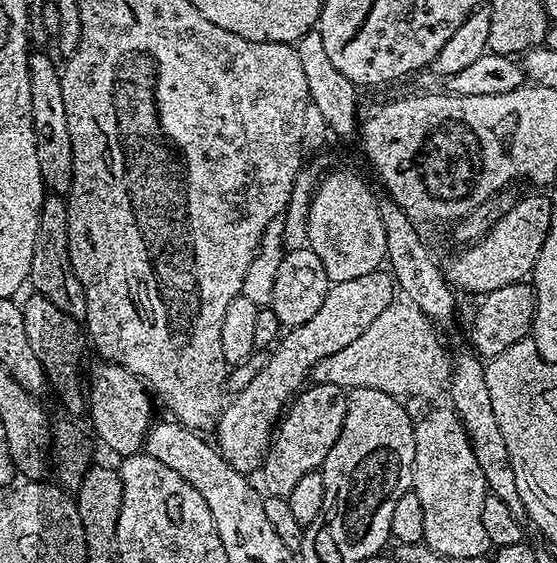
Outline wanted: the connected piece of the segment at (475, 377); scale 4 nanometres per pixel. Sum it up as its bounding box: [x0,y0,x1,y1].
[450,353,531,527]

